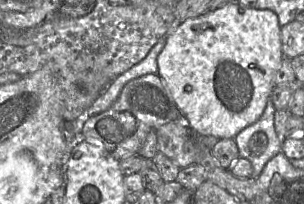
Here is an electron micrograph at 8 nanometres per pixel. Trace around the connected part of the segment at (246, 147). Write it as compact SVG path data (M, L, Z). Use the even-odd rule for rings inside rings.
M270 97L261 117L234 138L239 157L249 160L252 165L253 178L258 178L266 163L282 152L282 140L275 131L274 113L275 108Z

